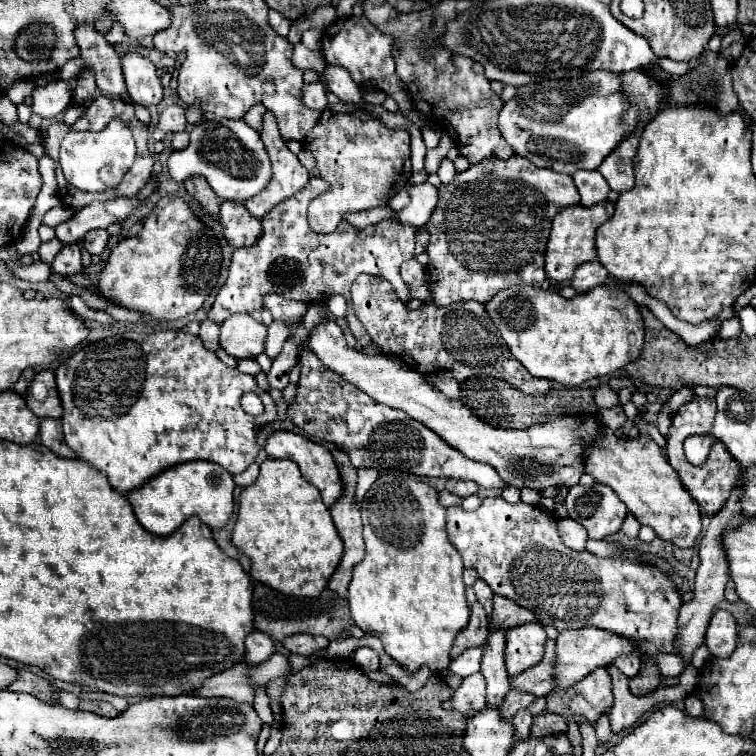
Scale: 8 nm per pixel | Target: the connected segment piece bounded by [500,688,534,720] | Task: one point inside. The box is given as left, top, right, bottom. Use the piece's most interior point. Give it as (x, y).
(513, 701)

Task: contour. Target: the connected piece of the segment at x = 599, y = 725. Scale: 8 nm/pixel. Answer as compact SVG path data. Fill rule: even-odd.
M604 712L604 714L600 716L600 720L594 724L594 728L596 728L596 736L598 736L600 742L608 742L608 740L610 740L612 730L610 730L610 718L608 718L608 712Z

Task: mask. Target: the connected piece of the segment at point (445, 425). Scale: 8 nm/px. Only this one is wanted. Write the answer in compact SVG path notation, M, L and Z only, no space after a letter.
M334 320L324 322L314 330L308 338L308 346L326 368L338 372L360 390L374 396L376 402L400 408L410 418L426 424L430 430L442 436L442 440L446 440L452 448L460 450L470 460L494 466L498 474L514 488L528 486L534 490L544 490L548 486L576 486L580 476L584 474L582 448L602 428L598 418L594 420L582 416L556 418L544 424L534 424L524 430L502 430L484 424L460 400L446 398L440 390L428 384L422 374L418 374L398 356L366 356L362 352L356 352L354 348L348 348L344 334Z

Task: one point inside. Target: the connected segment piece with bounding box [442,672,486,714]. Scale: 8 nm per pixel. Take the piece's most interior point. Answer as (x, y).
(470, 696)

